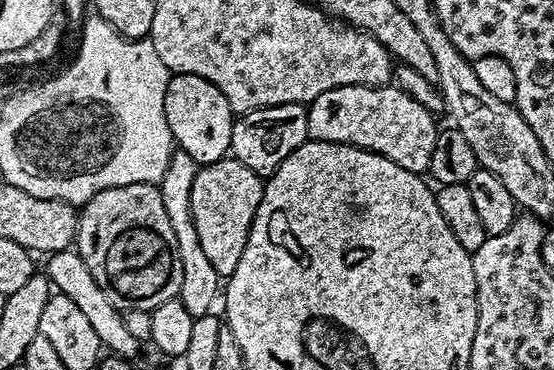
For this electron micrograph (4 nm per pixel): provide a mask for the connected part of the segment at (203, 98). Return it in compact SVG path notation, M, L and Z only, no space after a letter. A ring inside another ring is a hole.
M173 74L169 78L164 98L164 116L173 144L189 154L197 165L213 163L231 152L234 113L230 109L230 101L226 101L224 94L201 75Z

